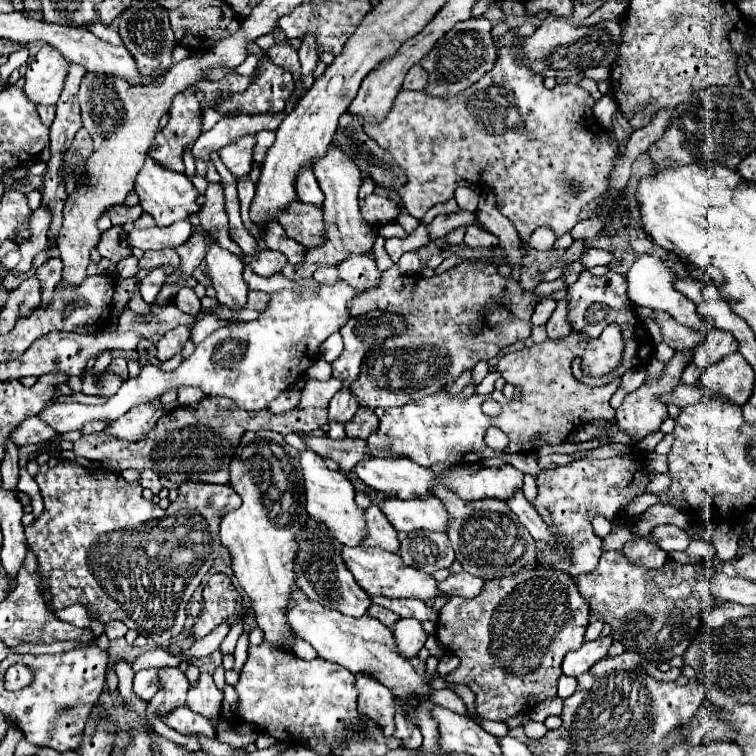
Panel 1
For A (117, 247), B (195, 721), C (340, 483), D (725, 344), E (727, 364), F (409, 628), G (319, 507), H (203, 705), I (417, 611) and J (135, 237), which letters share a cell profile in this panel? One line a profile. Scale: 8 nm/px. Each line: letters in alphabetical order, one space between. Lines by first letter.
A
B
C G
D
E
F
H
I
J

